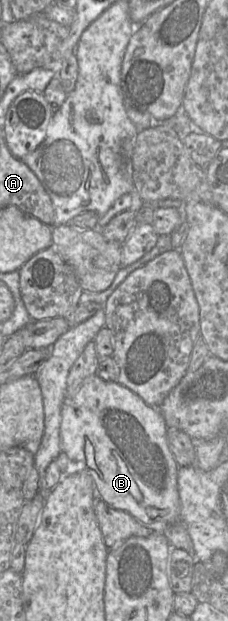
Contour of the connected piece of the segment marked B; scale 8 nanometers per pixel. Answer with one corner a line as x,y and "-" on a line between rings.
94,374
81,383
73,397
67,397
63,402
60,426
61,450
71,461
82,461
85,463
85,470
95,484
97,496
102,498
110,506
129,513
143,525
151,523
167,523
168,525
172,525
180,521
181,505
177,489
177,472
179,466
167,441
167,428
165,419
158,408
147,405
140,396
118,382
104,381
97,374

